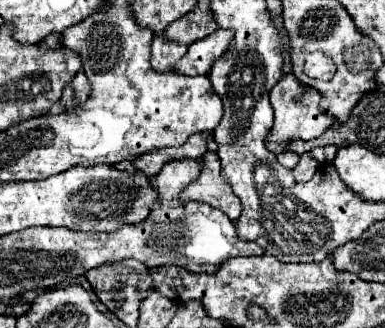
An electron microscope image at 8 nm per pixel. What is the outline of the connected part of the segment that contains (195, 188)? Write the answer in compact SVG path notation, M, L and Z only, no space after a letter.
M206 151L202 155L202 171L196 181L192 181L182 193L182 203L188 201L202 201L208 203L220 211L224 211L232 221L240 217L240 201L234 195L232 187L222 179L220 175L220 159L216 153Z

